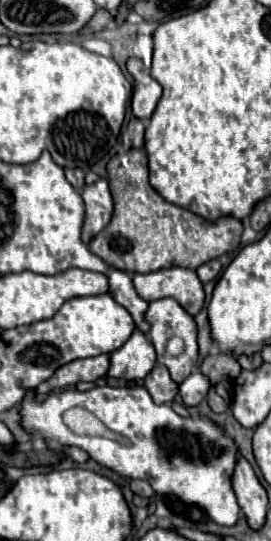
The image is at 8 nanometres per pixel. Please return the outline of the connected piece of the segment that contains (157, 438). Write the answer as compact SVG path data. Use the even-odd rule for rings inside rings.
M94 387L90 391L76 391L68 389L62 393L50 393L44 403L38 403L34 399L34 391L28 391L24 401L22 401L22 427L34 433L34 439L44 439L46 443L60 443L60 445L76 445L84 449L94 461L100 465L130 477L130 479L144 479L152 485L152 489L160 495L176 495L184 503L198 505L208 515L209 519L216 521L218 525L234 525L240 515L238 501L234 497L232 489L232 475L234 475L234 465L240 457L240 449L236 441L208 417L180 417L178 413L172 411L170 405L156 405L150 397L150 393L144 387ZM72 407L82 407L88 409L96 419L100 419L112 433L120 435L122 441L106 439L106 437L92 437L92 435L76 435L70 427L64 425L62 415L66 409Z

